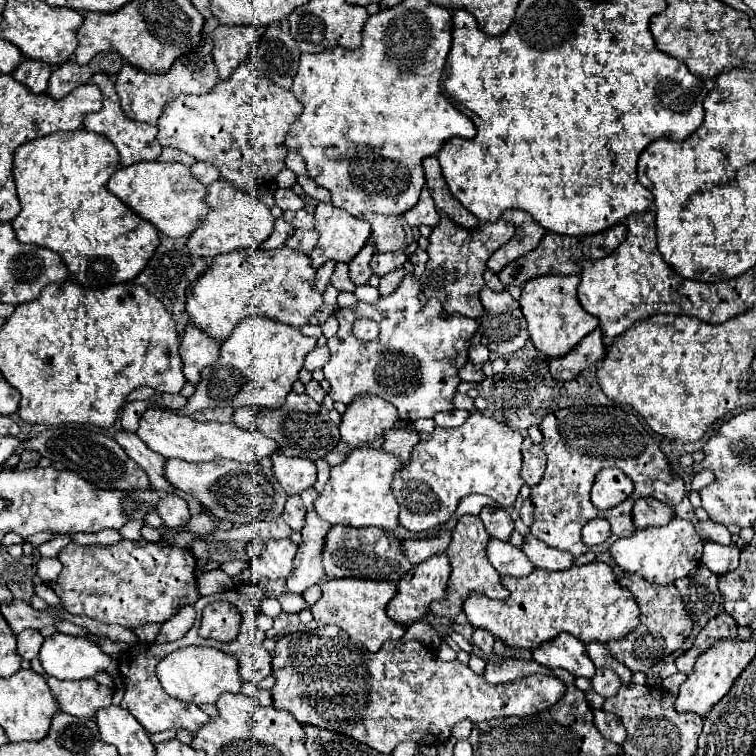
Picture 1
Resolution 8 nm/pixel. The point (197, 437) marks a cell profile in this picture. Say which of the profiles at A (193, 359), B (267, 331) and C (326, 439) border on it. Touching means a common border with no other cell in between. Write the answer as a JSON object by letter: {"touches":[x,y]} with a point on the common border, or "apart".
{"A":"apart","B":{"touches":[182,414]},"C":{"touches":[255,429]}}

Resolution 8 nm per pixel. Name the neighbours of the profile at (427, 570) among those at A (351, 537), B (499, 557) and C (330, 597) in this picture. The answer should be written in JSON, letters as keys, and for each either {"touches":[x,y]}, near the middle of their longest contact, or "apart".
{"A":{"touches":[406,574]},"B":"apart","C":{"touches":[386,608]}}

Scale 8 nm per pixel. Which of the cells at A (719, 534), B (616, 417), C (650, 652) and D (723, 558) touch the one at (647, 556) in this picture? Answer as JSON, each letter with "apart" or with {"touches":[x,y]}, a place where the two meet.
{"A":{"touches":[698,532]},"B":{"touches":[621,537]},"C":{"touches":[648,581]},"D":{"touches":[702,552]}}

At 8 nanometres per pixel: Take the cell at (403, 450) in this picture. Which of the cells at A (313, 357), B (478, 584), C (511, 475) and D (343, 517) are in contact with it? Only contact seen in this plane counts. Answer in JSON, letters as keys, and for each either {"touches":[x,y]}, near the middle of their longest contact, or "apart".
{"A":"apart","B":"apart","C":{"touches":[413,449]},"D":{"touches":[394,455]}}

